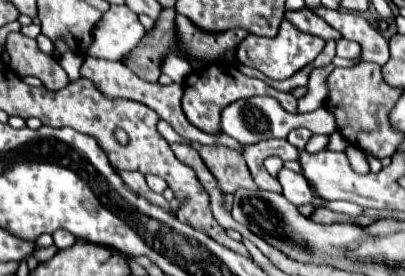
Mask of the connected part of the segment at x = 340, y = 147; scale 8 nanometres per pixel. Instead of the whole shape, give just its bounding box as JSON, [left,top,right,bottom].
[327,132,349,152]

